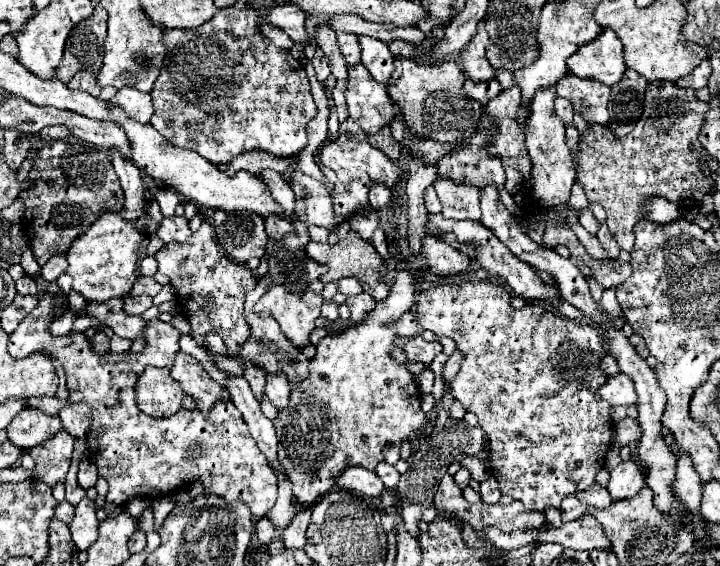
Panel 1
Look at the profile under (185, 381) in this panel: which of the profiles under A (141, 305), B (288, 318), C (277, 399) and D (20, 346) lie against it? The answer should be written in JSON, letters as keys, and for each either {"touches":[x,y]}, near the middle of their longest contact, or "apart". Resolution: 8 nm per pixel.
{"A":"apart","B":"apart","C":"apart","D":{"touches":[213,407]}}

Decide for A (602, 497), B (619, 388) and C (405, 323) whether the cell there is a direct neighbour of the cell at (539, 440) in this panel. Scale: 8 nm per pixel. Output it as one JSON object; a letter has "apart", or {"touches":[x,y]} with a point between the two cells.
{"A":{"touches":[585,489]},"B":{"touches":[600,395]},"C":{"touches":[417,320]}}

